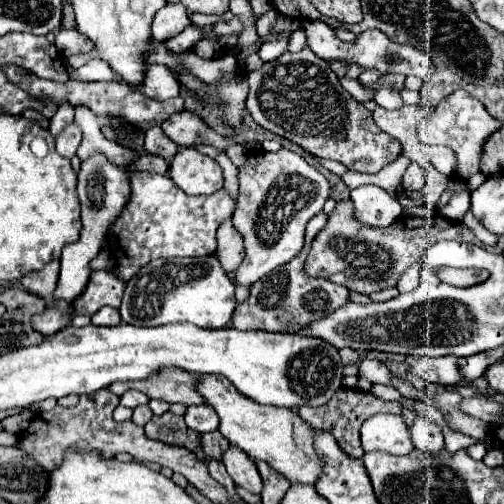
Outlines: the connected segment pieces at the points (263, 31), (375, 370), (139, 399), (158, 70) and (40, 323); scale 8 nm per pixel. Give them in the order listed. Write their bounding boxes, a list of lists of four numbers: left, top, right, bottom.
[[258,10,278,36],[358,360,392,386],[120,390,150,408],[136,64,178,100],[32,308,70,336]]

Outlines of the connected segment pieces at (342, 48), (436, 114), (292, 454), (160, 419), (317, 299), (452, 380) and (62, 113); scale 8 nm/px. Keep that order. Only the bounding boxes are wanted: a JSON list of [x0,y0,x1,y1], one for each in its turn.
[[302,20,434,80],[420,90,500,180],[192,374,322,484],[144,412,204,460],[232,212,350,332],[408,356,464,386],[50,104,74,138]]

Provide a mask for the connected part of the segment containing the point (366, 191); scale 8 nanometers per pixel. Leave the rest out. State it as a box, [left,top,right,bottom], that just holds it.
[350,186,402,226]

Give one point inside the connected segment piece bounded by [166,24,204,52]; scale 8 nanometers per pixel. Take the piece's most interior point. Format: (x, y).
(189, 36)

